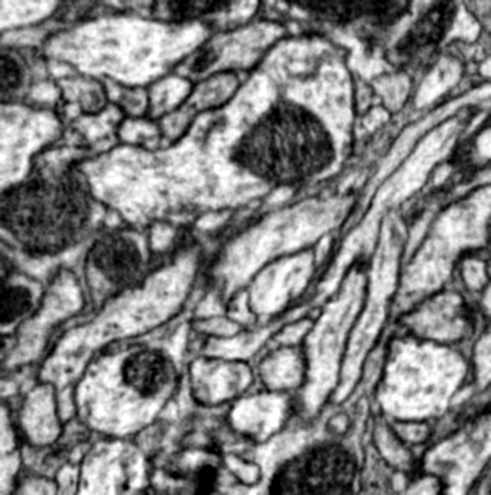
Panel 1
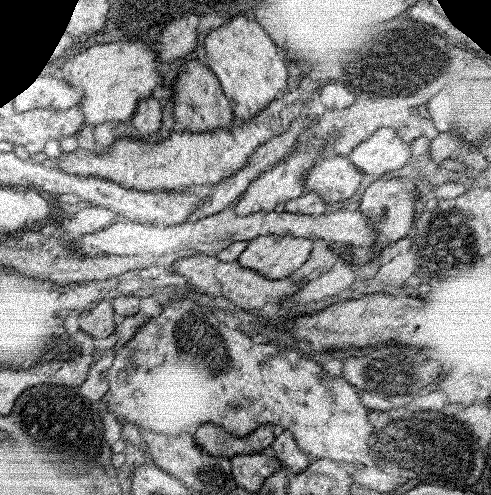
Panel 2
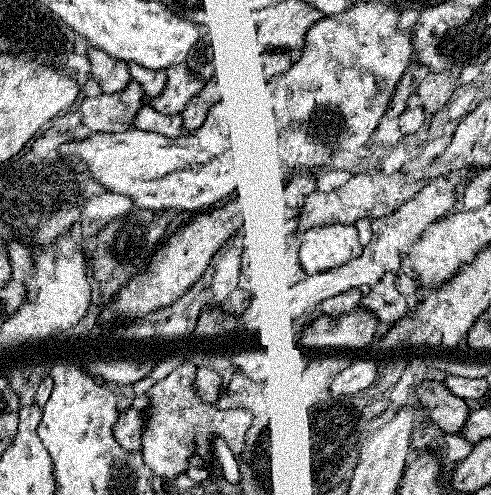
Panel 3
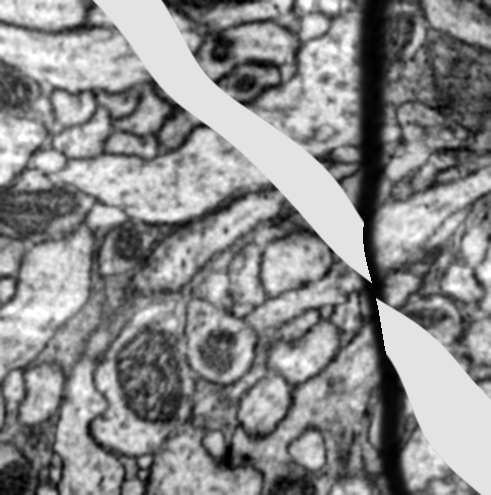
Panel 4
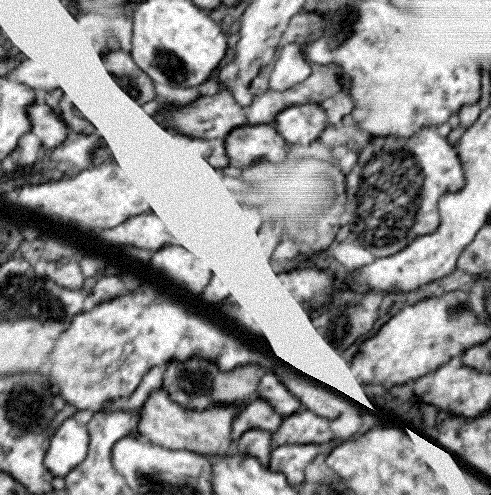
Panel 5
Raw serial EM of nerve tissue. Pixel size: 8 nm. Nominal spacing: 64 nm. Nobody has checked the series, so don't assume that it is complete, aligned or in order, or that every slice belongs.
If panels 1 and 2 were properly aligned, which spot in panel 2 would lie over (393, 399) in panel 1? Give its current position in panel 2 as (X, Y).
(274, 71)

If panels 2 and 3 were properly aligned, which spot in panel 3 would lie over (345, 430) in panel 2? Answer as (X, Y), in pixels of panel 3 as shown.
(122, 166)

